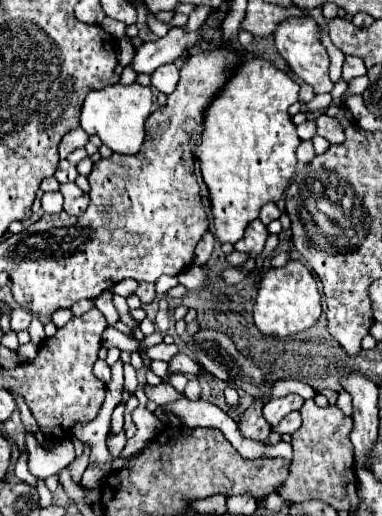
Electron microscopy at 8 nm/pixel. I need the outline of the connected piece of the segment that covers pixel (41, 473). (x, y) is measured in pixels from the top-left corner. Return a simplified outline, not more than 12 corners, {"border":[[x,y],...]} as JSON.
{"border":[[27,434],[29,472],[47,478],[75,460],[69,438],[45,450]]}

